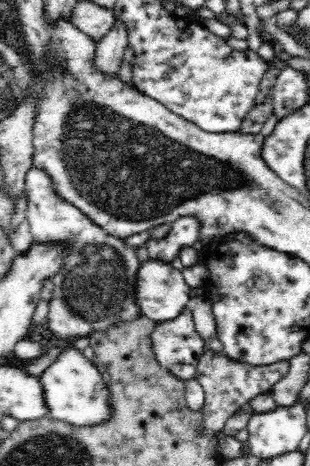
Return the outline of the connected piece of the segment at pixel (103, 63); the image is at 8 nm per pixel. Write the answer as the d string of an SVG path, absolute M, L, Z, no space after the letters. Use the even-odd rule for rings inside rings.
M115 17L112 28L97 42L95 64L101 72L115 72L123 58L124 50L128 46L128 30L121 18Z

